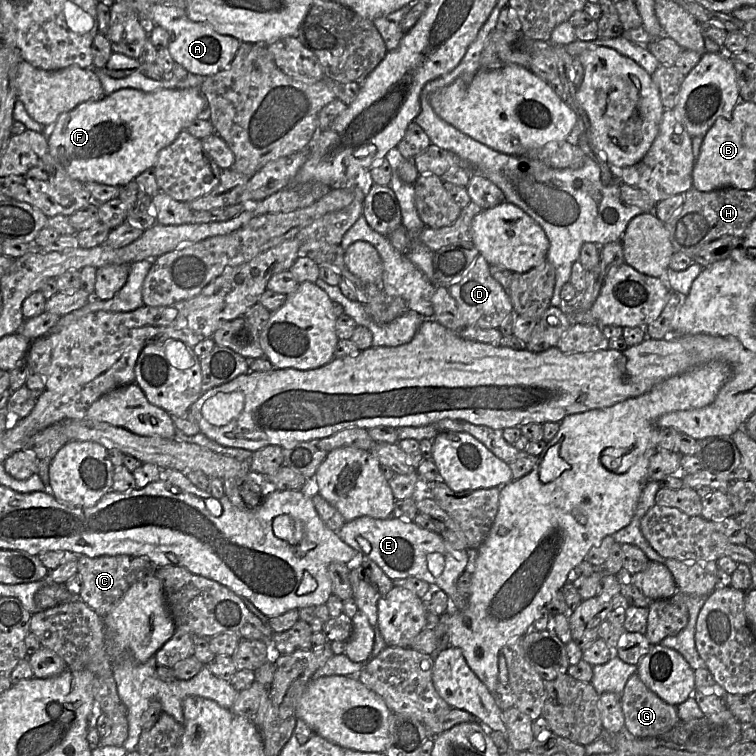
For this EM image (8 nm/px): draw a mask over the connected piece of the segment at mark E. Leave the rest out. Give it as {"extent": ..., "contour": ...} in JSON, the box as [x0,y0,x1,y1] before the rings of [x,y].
{"extent":[337,516,469,616],"contour":[[[368,516],[346,521],[337,534],[348,546],[377,564],[391,580],[417,578],[438,586],[449,597],[447,614],[450,616],[466,607],[467,596],[457,590],[456,581],[466,570],[469,552],[454,550],[439,534],[422,529],[413,521]]]}

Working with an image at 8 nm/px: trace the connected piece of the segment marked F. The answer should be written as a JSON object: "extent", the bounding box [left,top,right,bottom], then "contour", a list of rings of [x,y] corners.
{"extent":[48,88,207,186],"contour":[[[200,88],[161,89],[143,92],[120,89],[98,101],[87,101],[60,115],[48,136],[50,154],[64,167],[67,174],[82,183],[96,182],[118,186],[134,181],[143,171],[152,168],[158,153],[172,144],[178,135],[207,112],[207,103]]]}

